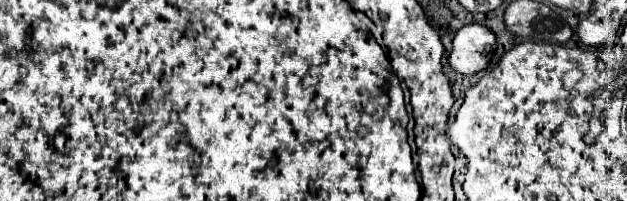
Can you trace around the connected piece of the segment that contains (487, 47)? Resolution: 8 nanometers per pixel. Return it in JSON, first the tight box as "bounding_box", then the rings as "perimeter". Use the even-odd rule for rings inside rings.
{"bounding_box":[450,24,496,74],"perimeter":[[[468,24],[454,36],[454,50],[450,66],[460,74],[476,74],[490,66],[492,52],[496,50],[496,34],[482,24]]]}

